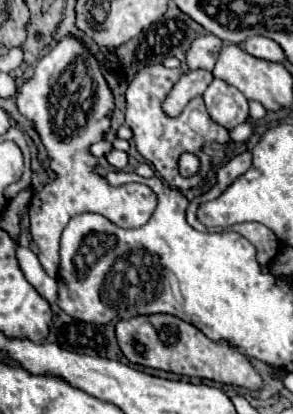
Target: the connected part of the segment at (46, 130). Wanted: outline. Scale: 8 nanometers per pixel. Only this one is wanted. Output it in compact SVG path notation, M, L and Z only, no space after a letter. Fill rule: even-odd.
M67 34L37 62L33 76L19 88L17 108L33 122L33 128L47 150L51 170L57 174L53 182L45 184L33 195L28 206L29 230L33 242L39 246L39 260L45 272L55 278L59 268L59 238L73 216L95 212L119 228L139 228L153 214L157 198L144 184L129 183L124 188L114 188L103 176L95 174L99 160L89 148L105 138L107 116L111 116L115 102L111 88L99 70L97 58L79 38Z

